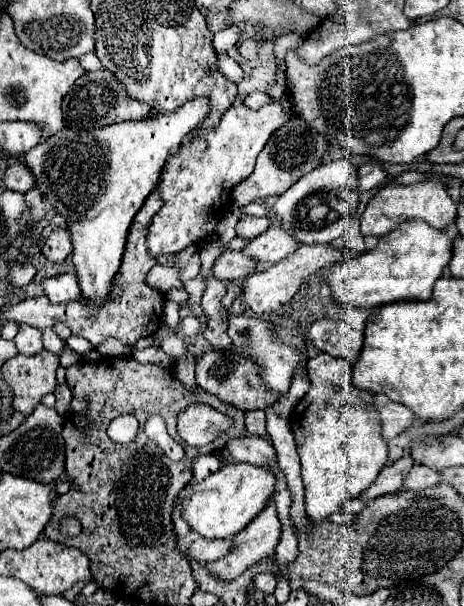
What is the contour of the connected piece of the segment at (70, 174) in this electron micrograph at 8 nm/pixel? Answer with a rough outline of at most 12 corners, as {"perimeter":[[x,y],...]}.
{"perimeter":[[209,114],[67,130],[19,156],[105,306],[131,222]]}

